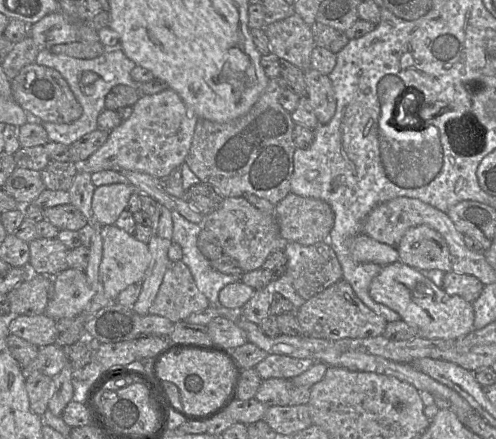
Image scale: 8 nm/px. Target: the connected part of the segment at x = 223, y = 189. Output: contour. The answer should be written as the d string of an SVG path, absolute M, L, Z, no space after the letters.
M279 75L269 79L258 100L245 115L223 123L202 118L197 120L192 143L184 163L202 183L213 187L224 198L253 194L268 200L273 205L290 192L293 156L297 147L293 139L295 122L291 113L279 102L279 97L286 87L285 80Z

